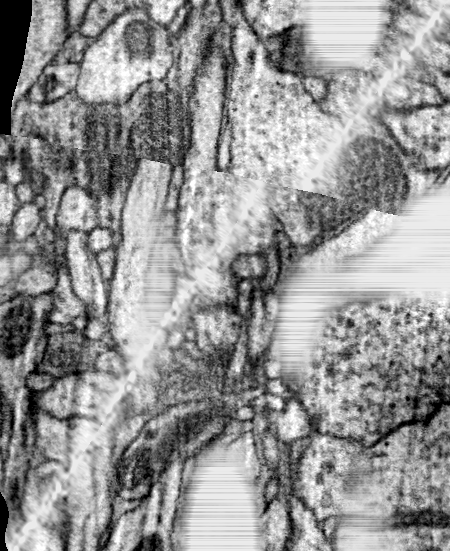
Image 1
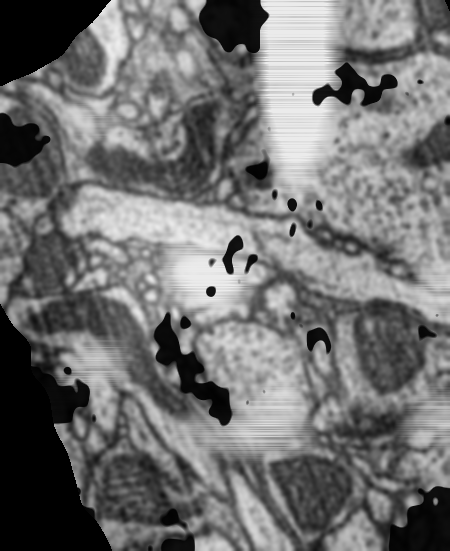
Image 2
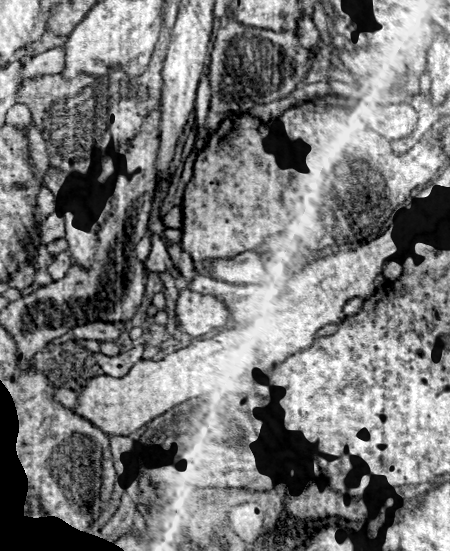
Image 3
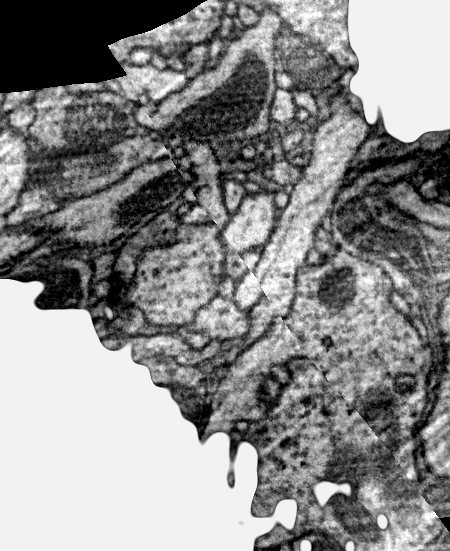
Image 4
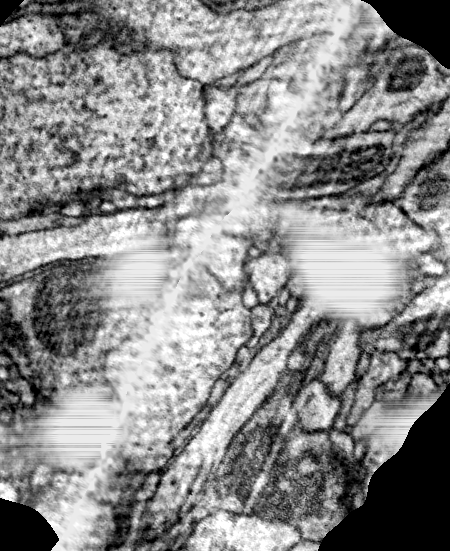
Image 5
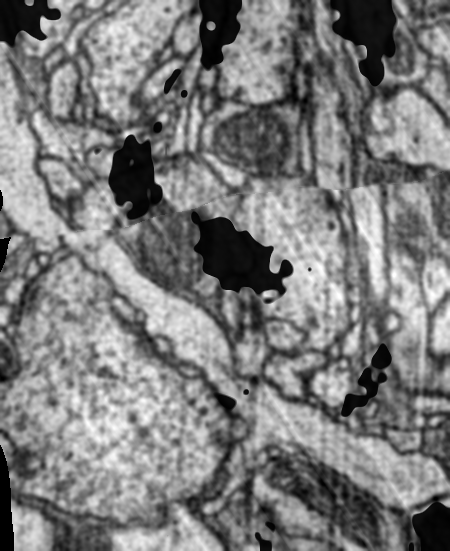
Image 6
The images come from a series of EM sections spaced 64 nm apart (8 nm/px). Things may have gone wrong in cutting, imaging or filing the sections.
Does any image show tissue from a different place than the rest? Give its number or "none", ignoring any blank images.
none

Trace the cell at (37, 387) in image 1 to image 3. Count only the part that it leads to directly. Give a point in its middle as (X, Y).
(69, 399)

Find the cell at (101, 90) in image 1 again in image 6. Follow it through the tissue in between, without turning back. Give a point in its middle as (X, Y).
(405, 126)

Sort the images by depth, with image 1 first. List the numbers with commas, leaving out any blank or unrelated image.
1, 5, 6, 3, 2, 4

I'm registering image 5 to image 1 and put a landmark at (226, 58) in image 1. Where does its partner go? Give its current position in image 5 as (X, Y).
(156, 495)

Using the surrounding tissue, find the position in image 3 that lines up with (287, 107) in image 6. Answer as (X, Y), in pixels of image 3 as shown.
(229, 32)

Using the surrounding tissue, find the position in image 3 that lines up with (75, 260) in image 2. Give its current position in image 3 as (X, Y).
(97, 361)

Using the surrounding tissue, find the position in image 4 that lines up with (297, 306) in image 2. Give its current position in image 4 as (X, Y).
(227, 331)

